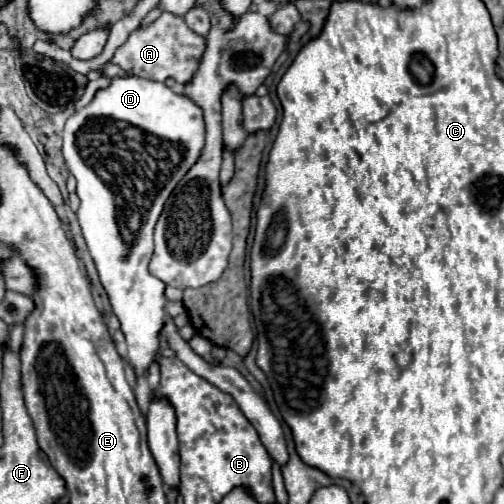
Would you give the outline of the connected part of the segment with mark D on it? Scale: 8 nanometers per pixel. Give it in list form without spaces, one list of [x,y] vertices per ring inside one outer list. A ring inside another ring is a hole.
[[[138,76],[114,78],[108,88],[96,92],[96,98],[74,116],[68,118],[64,128],[62,154],[68,170],[78,180],[78,196],[82,200],[78,208],[78,220],[90,256],[94,258],[100,282],[110,298],[112,310],[120,320],[122,332],[128,344],[128,358],[136,368],[136,374],[144,374],[152,360],[158,358],[160,330],[164,326],[164,282],[148,272],[152,258],[154,224],[164,208],[164,202],[184,178],[184,174],[198,162],[204,148],[204,120],[202,110],[188,96],[172,92],[162,82],[144,80]],[[122,228],[128,228],[132,242],[122,240]]]

